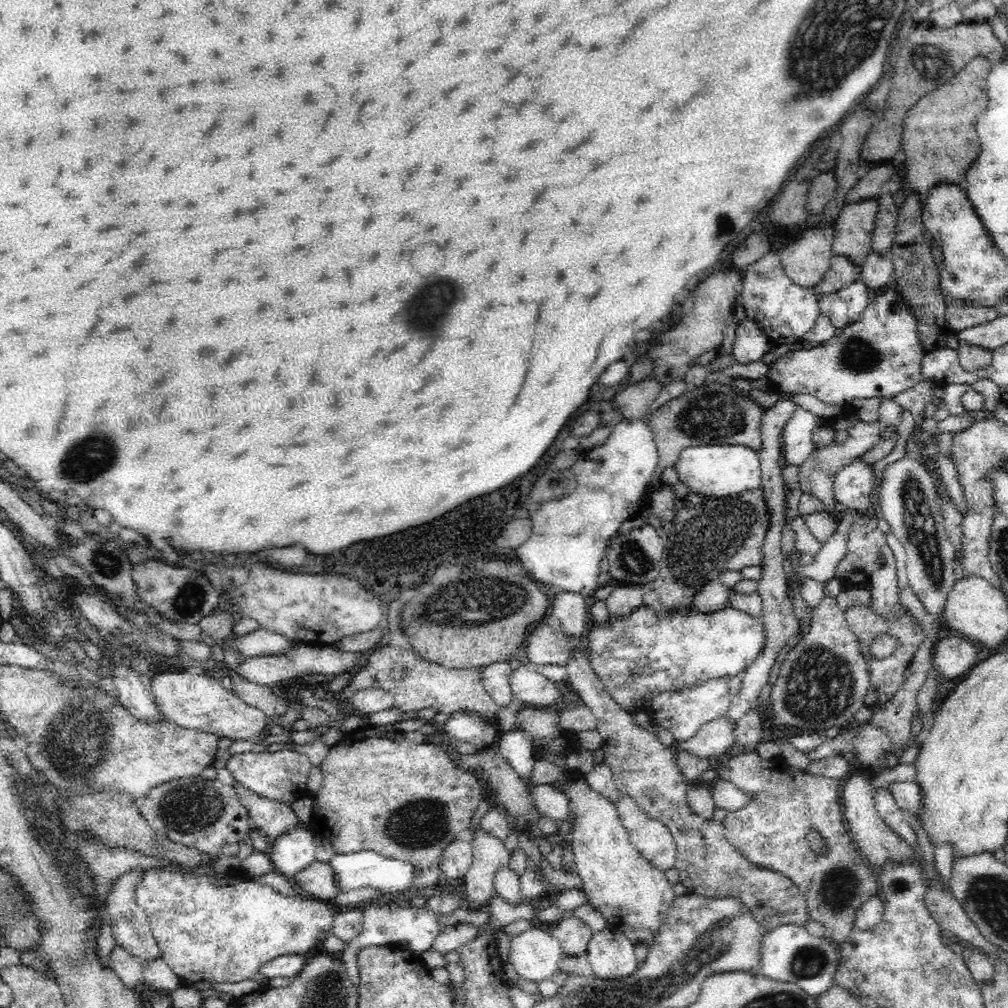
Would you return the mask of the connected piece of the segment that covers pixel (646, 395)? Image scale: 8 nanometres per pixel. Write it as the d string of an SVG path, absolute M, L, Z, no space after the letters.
M644 378L630 386L620 386L614 396L614 406L624 416L624 420L640 420L648 414L650 406L662 392L662 384L656 378Z

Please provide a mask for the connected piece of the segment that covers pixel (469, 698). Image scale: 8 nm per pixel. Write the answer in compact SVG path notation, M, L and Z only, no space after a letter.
M392 646L376 648L360 672L350 680L350 684L342 690L344 698L352 698L358 690L388 690L396 696L396 706L404 712L416 712L422 708L434 708L438 714L456 714L464 710L476 710L482 716L494 718L498 706L492 696L486 692L482 684L482 670L484 668L470 668L470 670L456 670L446 668L436 662L428 662L418 656L414 650L400 650Z

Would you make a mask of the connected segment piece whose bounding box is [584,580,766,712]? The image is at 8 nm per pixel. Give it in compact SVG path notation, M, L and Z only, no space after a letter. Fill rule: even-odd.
M712 580L694 596L692 610L686 612L674 610L668 612L668 616L664 618L656 618L656 612L642 604L630 616L622 618L610 616L610 622L604 626L588 624L590 632L584 636L588 656L594 672L598 674L600 682L608 688L614 702L618 702L622 710L630 712L646 696L654 700L660 692L666 690L678 692L692 684L702 684L712 678L726 676L732 680L736 674L742 674L762 654L766 646L766 632L758 618L752 618L750 614L744 614L738 608L730 606L730 594L732 590L726 588L720 580Z

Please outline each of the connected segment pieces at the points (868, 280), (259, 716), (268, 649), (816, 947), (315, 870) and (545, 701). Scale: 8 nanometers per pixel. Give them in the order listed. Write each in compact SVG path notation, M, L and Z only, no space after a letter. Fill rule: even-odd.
M870 252L866 262L862 264L862 276L860 278L864 280L868 290L874 294L880 294L880 292L892 288L896 282L892 258L878 254L878 252Z
M160 670L158 674L150 674L150 688L154 694L154 702L164 714L166 720L196 732L210 732L214 736L224 736L230 740L250 740L264 742L266 740L266 724L268 714L260 708L246 704L238 694L226 690L220 684L220 674L188 674L186 670Z
M254 630L246 636L236 636L226 642L228 648L234 648L242 656L276 656L282 652L290 652L294 646L302 646L292 640L284 640L280 634L272 634L268 630Z
M782 924L776 930L764 932L760 948L760 968L762 976L772 982L792 982L800 986L808 996L820 998L836 982L836 972L840 968L840 952L834 942L826 938L816 938L800 924Z
M312 862L300 874L294 874L290 878L294 884L298 884L298 890L304 896L312 896L318 900L332 902L338 896L338 884L334 878L334 870L326 862Z
M524 662L520 668L512 672L510 686L512 686L512 694L520 702L528 702L536 706L552 706L556 708L556 712L562 710L564 706L562 694L556 690L556 684L550 682L544 674L536 672L528 662Z

